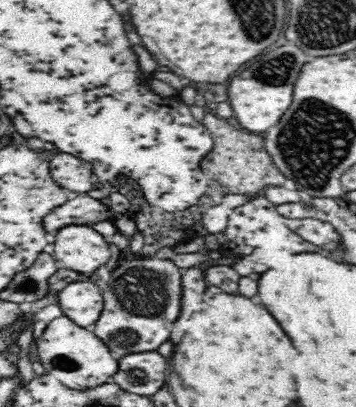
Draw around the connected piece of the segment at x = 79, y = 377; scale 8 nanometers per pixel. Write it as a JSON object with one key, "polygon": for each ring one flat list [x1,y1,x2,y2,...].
{"polygon":[[65,315,54,318,46,325,36,339,36,349,45,371,62,384,76,390,111,381,112,375,118,370,118,360,111,357,111,350,105,343]]}

